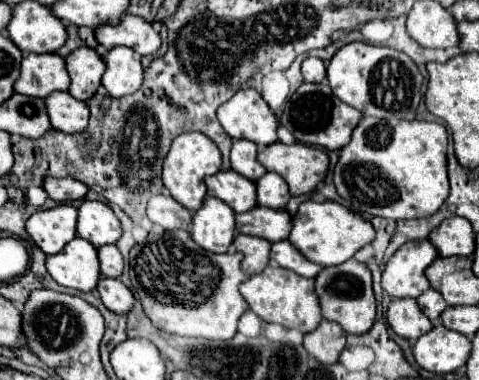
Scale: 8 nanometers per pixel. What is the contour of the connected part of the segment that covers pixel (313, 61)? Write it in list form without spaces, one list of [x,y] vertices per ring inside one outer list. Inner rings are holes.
[[[306,58],[302,64],[304,82],[324,82],[326,80],[326,64],[320,58]]]

